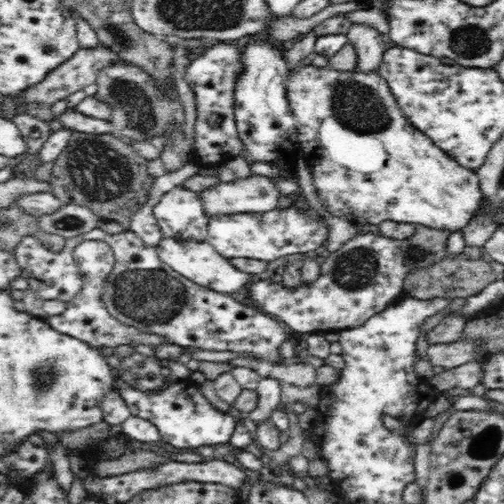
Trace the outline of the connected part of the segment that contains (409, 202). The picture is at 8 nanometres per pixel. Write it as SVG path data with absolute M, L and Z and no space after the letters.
M302 65L299 69L294 69L285 80L287 90L287 99L289 100L290 109L293 116L296 117L298 132L298 143L300 150L305 154L312 171L314 186L318 191L318 196L322 204L332 216L348 220L353 225L356 224L376 224L379 225L384 221L394 221L397 223L421 224L424 227L435 228L438 230L456 232L462 231L463 228L473 219L473 216L483 207L483 196L480 191L480 182L474 171L463 168L456 160L452 159L446 152L433 143L433 140L425 136L421 130L413 126L402 109L399 108L398 101L390 87L388 81L380 75L379 71L340 71L328 69L326 67L318 68L314 65Z

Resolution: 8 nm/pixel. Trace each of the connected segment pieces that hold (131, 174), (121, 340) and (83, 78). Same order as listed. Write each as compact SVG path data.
M74 132L70 136L68 146L54 161L51 179L51 193L60 200L62 204L80 204L92 209L102 219L114 220L120 223L124 230L129 230L131 216L139 209L140 204L147 201L151 185L155 179L150 177L147 168L147 159L138 155L138 152L126 140L115 137L114 134L92 135Z
M86 240L76 246L73 256L78 270L82 273L82 288L72 300L66 302L64 312L54 316L47 315L44 318L52 328L68 336L76 337L78 340L83 340L96 348L102 346L115 348L120 346L120 344L134 346L137 343L146 344L154 348L155 346L168 343L165 338L157 334L147 334L147 332L140 332L137 328L122 324L119 320L112 318L112 315L104 306L101 296L103 295L105 280L111 273L115 263L115 256L108 244L100 240Z
M102 44L94 48L81 48L76 51L74 56L71 56L66 62L59 64L58 68L54 68L54 70L51 70L44 76L44 80L40 80L38 84L32 84L30 88L20 92L18 95L22 95L25 104L52 106L58 100L66 100L70 94L86 88L89 84L96 83L97 78L100 76L100 70L106 68L106 66L110 66L116 60L119 60L118 53L112 51L112 49L108 49L108 47L102 46Z

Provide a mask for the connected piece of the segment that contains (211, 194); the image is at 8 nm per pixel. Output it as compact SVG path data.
M261 175L238 179L236 182L220 182L199 193L204 214L212 218L212 216L220 216L220 214L255 214L274 210L280 197L274 184L272 179Z

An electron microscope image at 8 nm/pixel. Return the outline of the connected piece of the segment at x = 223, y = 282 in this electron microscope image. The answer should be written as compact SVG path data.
M166 238L160 240L156 247L157 254L162 262L172 267L172 270L180 273L203 287L211 288L223 294L232 294L244 288L250 282L251 275L236 270L226 258L222 258L214 248L205 241L176 240Z

